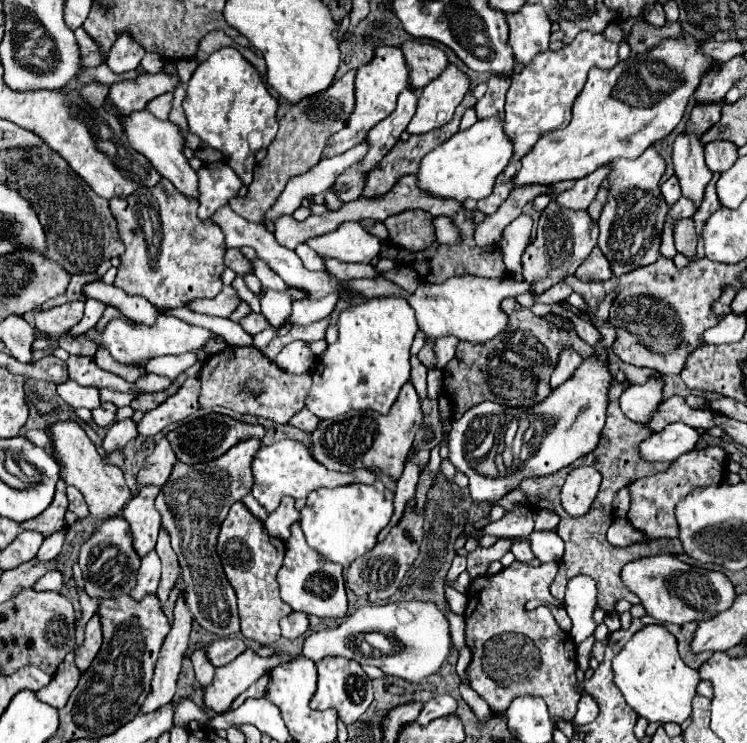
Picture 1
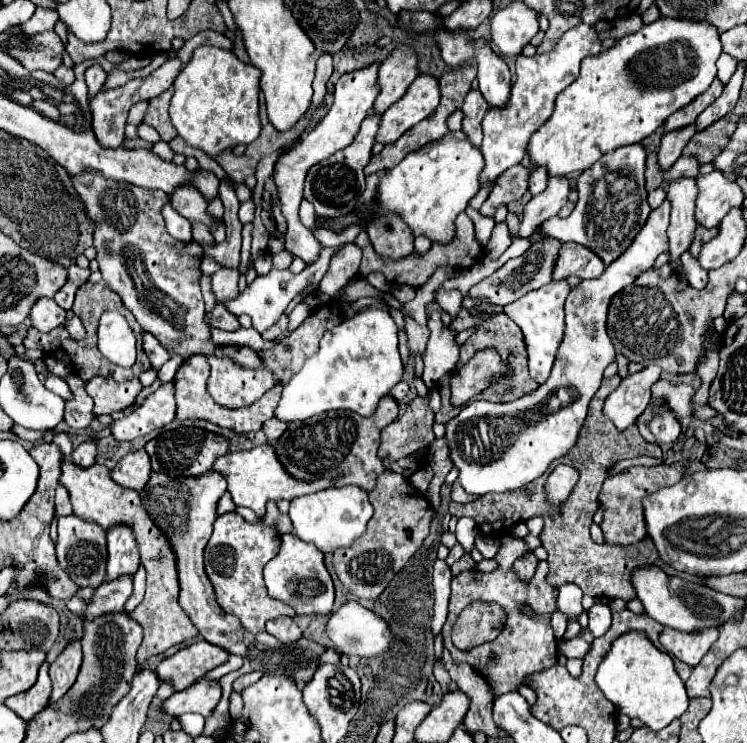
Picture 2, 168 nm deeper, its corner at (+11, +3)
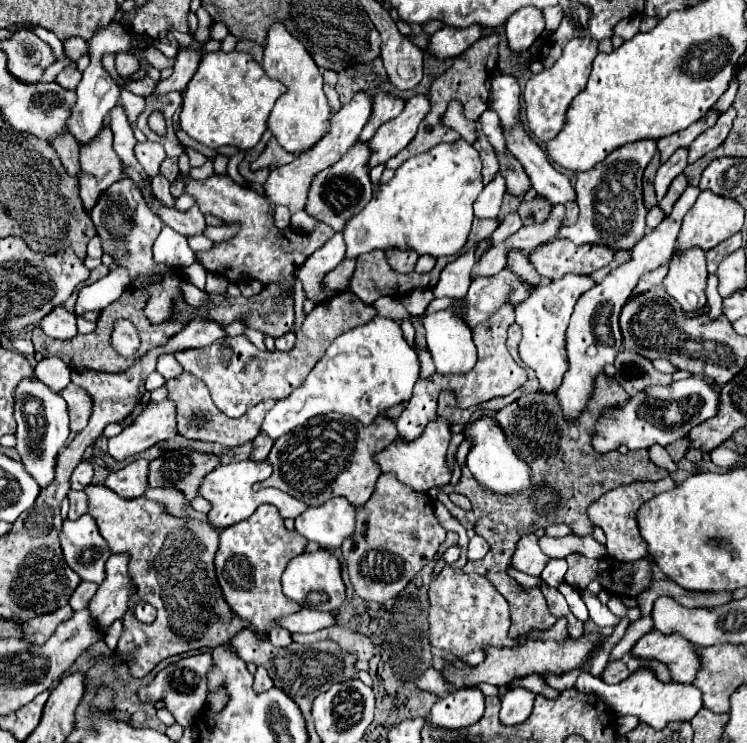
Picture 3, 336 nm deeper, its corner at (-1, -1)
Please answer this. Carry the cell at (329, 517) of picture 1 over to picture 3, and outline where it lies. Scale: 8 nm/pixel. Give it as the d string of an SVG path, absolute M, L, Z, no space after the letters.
M344 498L330 500L316 508L306 508L296 518L296 532L318 542L322 548L340 548L346 536L352 534L356 510L358 508L352 508Z

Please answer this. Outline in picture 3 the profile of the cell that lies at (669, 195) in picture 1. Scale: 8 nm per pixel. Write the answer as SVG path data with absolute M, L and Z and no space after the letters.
M654 206L646 216L646 232L652 232L662 222L662 218L664 218L664 212L658 206Z

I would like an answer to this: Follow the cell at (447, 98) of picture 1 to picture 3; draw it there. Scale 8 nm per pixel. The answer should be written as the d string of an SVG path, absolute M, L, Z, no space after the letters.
M418 94L404 104L400 116L382 124L368 142L370 146L368 168L386 164L388 158L392 158L402 148L406 148L412 136L416 134L416 128L420 126L420 120L426 116L426 112L428 112L428 96Z

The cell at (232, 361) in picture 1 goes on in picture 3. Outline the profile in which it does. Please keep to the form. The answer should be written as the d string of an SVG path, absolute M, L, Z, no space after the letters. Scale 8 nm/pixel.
M182 372L178 378L168 380L166 388L168 388L168 400L172 400L176 404L176 426L178 426L180 436L190 438L190 440L218 442L218 444L224 444L224 446L230 446L230 448L240 446L244 442L252 442L258 436L260 420L264 420L268 408L272 408L272 404L274 404L274 400L262 400L260 404L250 408L244 416L228 418L210 400L208 386L188 372Z

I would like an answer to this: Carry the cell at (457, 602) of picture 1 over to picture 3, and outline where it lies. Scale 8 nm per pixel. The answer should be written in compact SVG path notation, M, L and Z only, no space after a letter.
M430 668L430 670L424 670L422 676L414 682L420 690L428 690L428 692L434 692L438 696L444 696L446 694L446 684L444 684L444 678L438 670Z

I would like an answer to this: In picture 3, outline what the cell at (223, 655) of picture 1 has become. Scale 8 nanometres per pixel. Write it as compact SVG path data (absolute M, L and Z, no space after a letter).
M210 652L182 658L176 664L170 664L164 670L160 670L150 684L140 686L138 692L136 692L138 700L140 702L158 702L158 700L162 700L164 708L170 710L174 714L174 718L178 718L178 722L184 722L184 718L186 720L190 718L190 722L192 722L192 720L196 720L196 716L202 712L202 708L206 704L206 694L208 694L206 674L208 674L208 668L212 668Z

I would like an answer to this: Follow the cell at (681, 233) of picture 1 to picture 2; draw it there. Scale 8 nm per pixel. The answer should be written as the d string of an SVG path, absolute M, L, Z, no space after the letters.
M686 250L680 258L682 258L680 264L684 266L682 272L686 274L688 284L694 286L694 288L704 288L704 286L706 286L706 280L708 280L708 272L706 272L704 268L700 268L698 260L696 260L688 250Z

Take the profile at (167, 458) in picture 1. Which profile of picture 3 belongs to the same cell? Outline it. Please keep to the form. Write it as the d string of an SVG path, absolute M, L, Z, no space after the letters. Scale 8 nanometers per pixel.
M134 460L122 470L110 472L104 482L106 488L116 492L120 498L138 498L148 488L148 460Z

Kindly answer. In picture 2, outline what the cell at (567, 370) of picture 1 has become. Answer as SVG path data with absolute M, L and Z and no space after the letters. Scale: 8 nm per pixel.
M552 280L550 284L528 292L526 296L522 296L520 300L516 300L514 304L504 306L504 312L522 328L524 332L524 342L528 344L528 368L530 368L530 376L538 382L544 384L544 380L548 380L552 364L556 360L556 352L560 348L560 342L564 338L564 300L570 292L570 286L566 284L566 280Z

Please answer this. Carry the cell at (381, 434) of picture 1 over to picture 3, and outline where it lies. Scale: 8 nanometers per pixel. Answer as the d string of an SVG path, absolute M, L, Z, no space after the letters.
M338 412L314 416L274 442L266 458L272 464L272 474L264 480L264 486L280 488L308 506L320 506L336 496L344 496L352 506L360 508L368 502L382 474L372 456L384 450L396 436L396 424L386 416L378 416L368 426Z

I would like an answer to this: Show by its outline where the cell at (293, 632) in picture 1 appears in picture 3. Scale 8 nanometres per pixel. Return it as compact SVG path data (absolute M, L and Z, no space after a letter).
M276 628L270 632L270 644L274 644L276 648L286 648L288 644L292 644L292 638L290 638L290 632L282 630L282 628Z

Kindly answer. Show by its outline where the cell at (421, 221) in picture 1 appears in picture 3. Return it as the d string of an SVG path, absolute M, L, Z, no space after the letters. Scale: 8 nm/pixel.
M386 252L386 260L392 270L400 274L410 274L416 264L416 254L414 252Z

